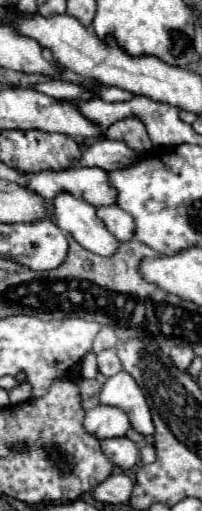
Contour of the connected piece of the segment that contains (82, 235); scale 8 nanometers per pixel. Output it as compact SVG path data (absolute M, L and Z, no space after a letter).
M61 193L53 199L55 205L55 223L67 231L81 247L97 255L115 255L119 251L119 241L95 215L95 207L75 199L69 193Z

